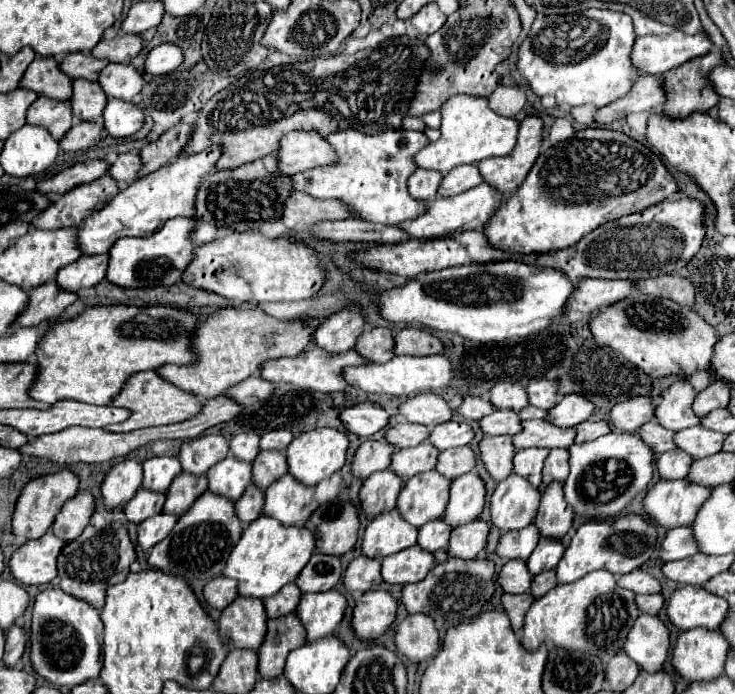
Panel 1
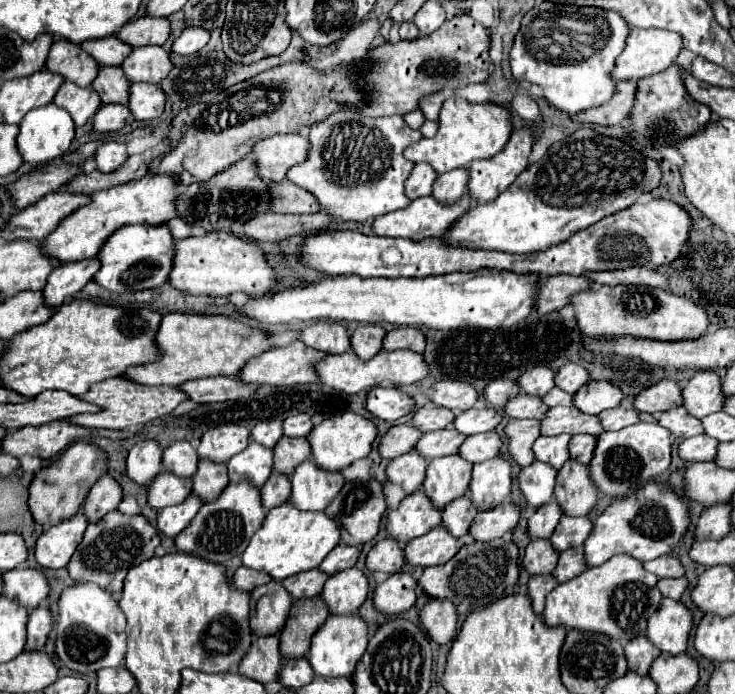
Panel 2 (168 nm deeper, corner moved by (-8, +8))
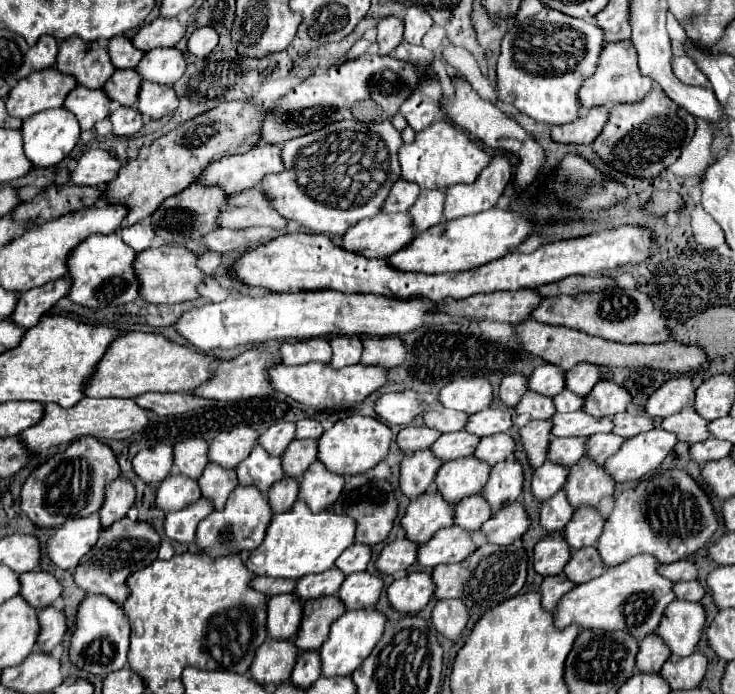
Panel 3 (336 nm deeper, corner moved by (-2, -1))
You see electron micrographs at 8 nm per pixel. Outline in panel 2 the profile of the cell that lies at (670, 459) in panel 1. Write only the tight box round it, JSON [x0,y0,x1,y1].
[679,435,719,463]

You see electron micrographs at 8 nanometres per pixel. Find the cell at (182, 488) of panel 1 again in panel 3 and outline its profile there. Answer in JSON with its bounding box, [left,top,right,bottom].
[197,462,237,510]

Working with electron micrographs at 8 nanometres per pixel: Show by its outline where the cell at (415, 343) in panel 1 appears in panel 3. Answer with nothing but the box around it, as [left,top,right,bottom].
[361,338,407,368]

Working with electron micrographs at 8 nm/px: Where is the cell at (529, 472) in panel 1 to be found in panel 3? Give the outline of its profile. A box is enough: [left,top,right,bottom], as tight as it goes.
[547,438,585,466]

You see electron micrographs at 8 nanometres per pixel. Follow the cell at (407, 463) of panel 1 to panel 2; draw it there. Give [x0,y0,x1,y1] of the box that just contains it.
[417,427,467,461]

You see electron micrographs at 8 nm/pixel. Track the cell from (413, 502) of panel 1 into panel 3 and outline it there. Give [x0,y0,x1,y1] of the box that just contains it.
[435,456,489,504]

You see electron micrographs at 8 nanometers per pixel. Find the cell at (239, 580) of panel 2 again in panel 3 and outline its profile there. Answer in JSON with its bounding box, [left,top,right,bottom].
[249,576,295,596]

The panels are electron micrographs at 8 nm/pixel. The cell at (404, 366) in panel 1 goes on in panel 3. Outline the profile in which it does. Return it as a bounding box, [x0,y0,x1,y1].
[269,362,389,408]

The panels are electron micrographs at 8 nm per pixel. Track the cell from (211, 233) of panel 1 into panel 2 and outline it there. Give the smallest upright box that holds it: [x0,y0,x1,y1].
[167,217,189,239]

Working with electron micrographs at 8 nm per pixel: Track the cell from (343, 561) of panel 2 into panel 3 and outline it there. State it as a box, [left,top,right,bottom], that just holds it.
[335,544,371,574]

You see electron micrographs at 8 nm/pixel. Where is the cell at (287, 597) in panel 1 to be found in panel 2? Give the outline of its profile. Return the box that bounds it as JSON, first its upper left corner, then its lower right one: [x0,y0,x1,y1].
[281,569,329,599]

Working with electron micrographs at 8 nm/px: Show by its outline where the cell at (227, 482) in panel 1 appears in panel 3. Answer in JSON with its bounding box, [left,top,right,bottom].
[235,446,283,494]

